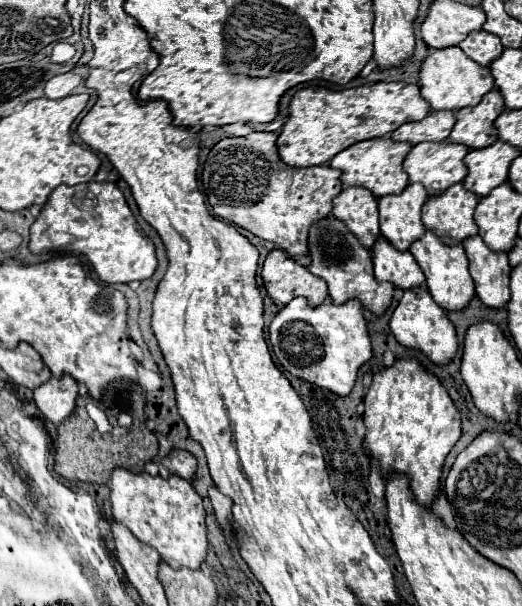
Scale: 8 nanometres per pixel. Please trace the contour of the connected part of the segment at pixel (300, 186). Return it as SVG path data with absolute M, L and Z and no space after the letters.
M250 133L246 137L226 137L218 141L204 163L202 169L202 185L204 193L208 195L208 203L212 211L232 225L240 225L246 231L254 233L260 239L276 243L284 253L290 257L306 255L308 251L308 229L314 221L328 217L332 211L332 199L342 191L340 171L332 169L330 165L316 165L316 167L290 167L278 157L276 147L278 133Z

